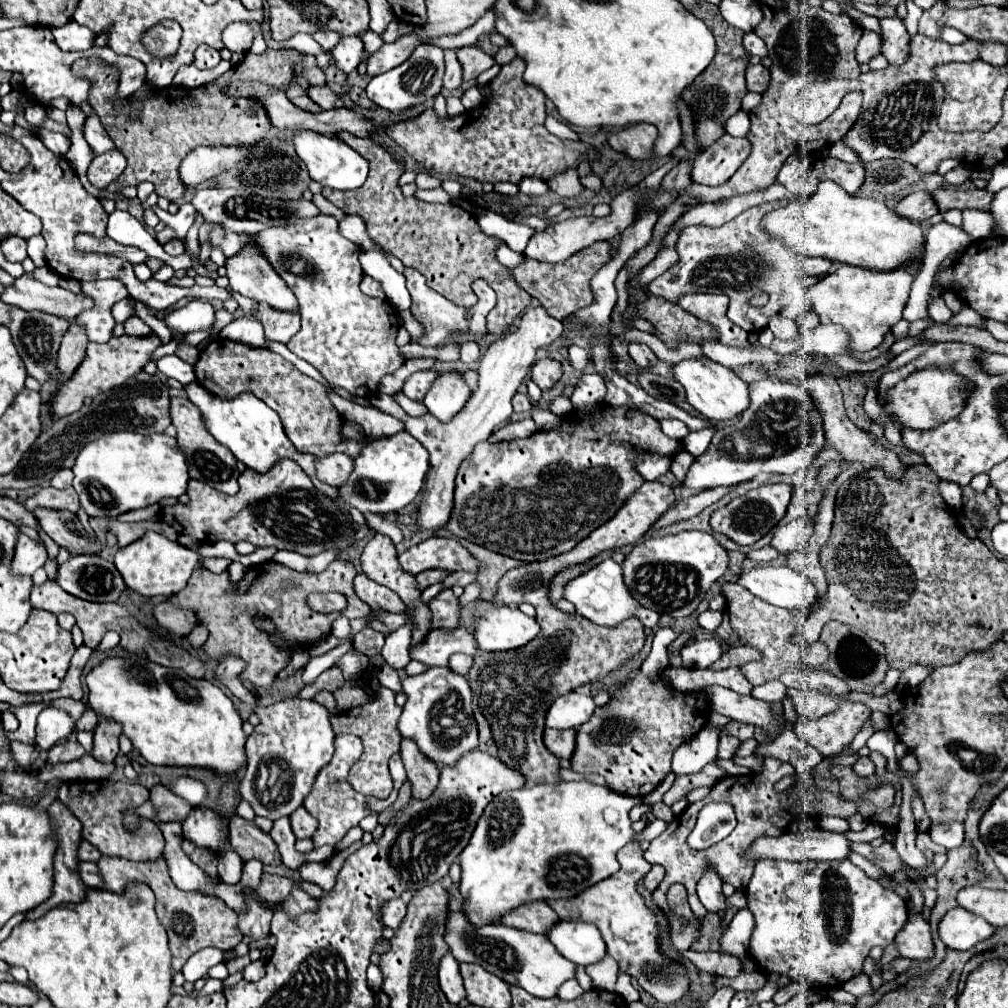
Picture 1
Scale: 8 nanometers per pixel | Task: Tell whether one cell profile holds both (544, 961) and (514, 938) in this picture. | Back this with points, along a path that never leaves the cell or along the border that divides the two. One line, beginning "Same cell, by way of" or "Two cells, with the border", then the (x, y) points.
Same cell, by way of (529, 952)

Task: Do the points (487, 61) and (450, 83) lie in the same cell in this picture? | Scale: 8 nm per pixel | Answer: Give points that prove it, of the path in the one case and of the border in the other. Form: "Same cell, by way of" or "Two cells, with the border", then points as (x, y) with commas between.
Two cells, with the border (456, 51), (458, 61), (462, 66), (463, 80)

